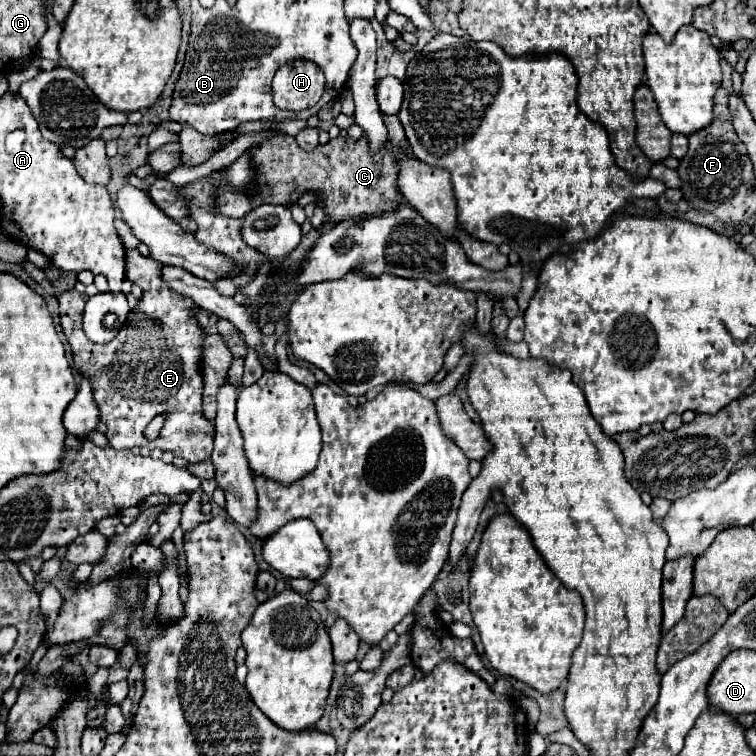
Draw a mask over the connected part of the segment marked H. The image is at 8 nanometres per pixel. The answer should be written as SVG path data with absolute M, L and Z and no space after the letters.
M295 60L275 72L273 100L279 108L311 108L321 100L323 92L325 74L315 66L315 62Z

